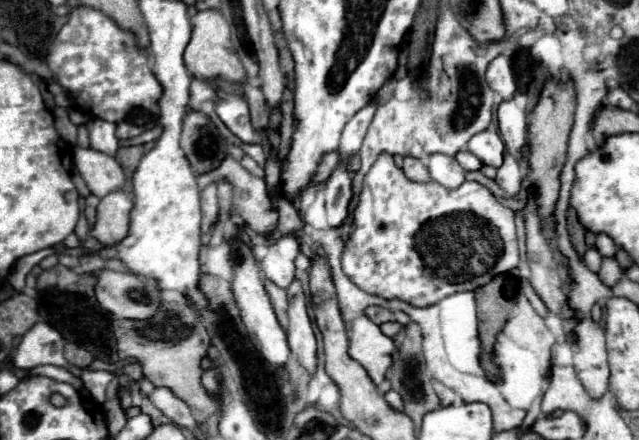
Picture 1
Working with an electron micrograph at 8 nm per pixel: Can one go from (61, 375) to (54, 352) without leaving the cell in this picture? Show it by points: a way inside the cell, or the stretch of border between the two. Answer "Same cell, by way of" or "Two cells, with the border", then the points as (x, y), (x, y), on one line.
Two cells, with the border (29, 371), (36, 366), (54, 365), (67, 370), (70, 374), (80, 379)

